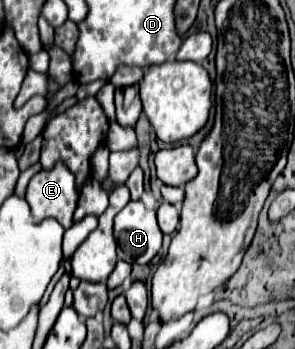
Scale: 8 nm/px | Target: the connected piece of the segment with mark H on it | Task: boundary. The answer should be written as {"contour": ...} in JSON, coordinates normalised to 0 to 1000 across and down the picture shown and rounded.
{"contour":[[[441,573],[386,625],[386,682],[407,745],[434,756],[502,756],[549,705],[529,607],[495,596],[475,573]]]}

